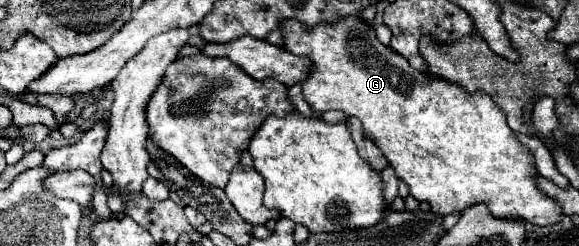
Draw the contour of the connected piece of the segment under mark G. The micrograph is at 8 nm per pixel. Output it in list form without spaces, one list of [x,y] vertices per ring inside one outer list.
[[[347,17],[337,25],[317,25],[311,31],[301,29],[297,21],[285,21],[281,31],[285,37],[285,49],[313,61],[311,73],[301,85],[305,101],[319,113],[339,109],[357,117],[363,123],[365,135],[379,145],[397,177],[409,185],[411,195],[417,201],[427,201],[433,213],[445,217],[483,203],[497,219],[519,219],[541,227],[561,221],[561,205],[545,195],[535,183],[539,171],[533,153],[509,129],[505,113],[501,113],[489,95],[467,93],[459,85],[443,79],[431,81],[429,75],[413,69],[405,57],[379,43],[375,33],[369,31],[359,17]]]

